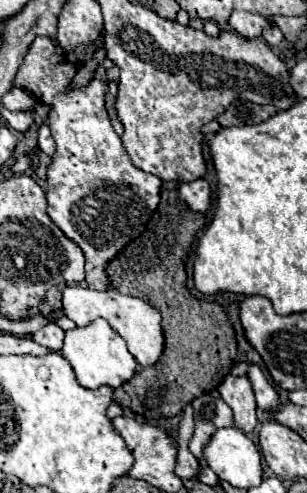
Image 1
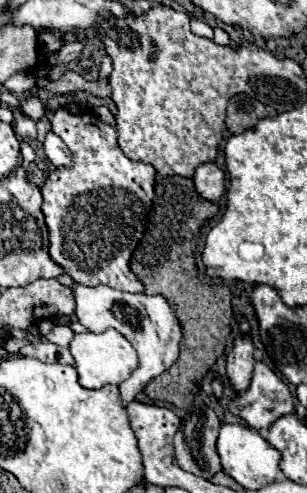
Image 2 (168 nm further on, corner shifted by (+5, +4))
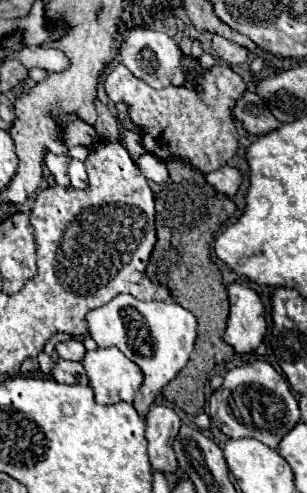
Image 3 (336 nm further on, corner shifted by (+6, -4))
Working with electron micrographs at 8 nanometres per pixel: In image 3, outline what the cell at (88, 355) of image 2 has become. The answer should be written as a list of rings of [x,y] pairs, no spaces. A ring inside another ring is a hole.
[[[98,348],[86,352],[82,366],[98,404],[132,402],[144,380],[142,370],[118,348]]]

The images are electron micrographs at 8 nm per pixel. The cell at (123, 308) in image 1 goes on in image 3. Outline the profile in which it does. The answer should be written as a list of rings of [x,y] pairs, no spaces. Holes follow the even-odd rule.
[[[118,294],[108,304],[86,314],[88,332],[100,348],[116,346],[144,372],[144,382],[132,406],[140,416],[160,390],[184,368],[196,340],[196,318],[176,302],[142,302],[130,294]]]

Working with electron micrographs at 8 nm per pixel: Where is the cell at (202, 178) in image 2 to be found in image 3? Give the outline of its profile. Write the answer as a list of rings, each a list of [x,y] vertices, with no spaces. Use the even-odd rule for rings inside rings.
[[[222,166],[214,172],[208,172],[204,178],[216,192],[220,192],[224,196],[234,196],[238,186],[240,186],[240,180],[242,180],[240,172],[236,168],[230,168],[230,166]]]

